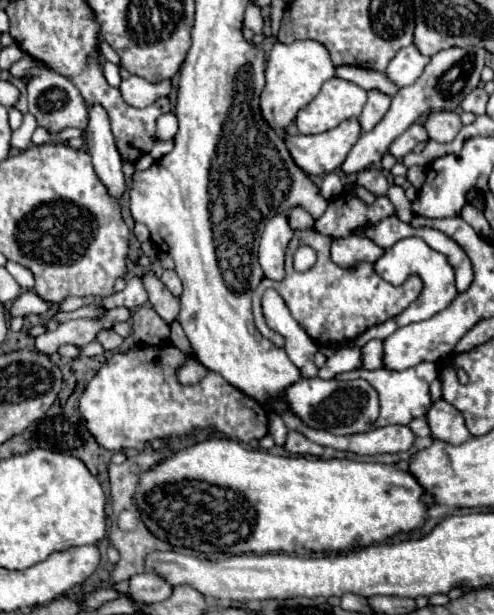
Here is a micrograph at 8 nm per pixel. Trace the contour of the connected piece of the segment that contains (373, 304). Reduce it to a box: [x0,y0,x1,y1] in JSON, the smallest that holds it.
[252,230,422,348]

